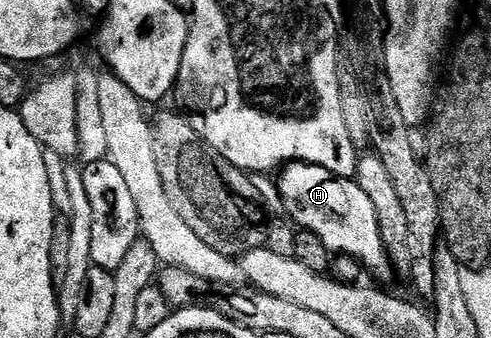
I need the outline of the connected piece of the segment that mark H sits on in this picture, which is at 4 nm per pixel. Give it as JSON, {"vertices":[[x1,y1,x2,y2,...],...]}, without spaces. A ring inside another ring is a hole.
{"vertices":[[303,161,287,164,281,173,278,193,286,208,285,216,295,226,311,229,329,247,331,254,354,257,380,280,386,281,392,277,390,256,382,246,376,207,372,207,372,199,360,191,357,180,338,177,324,167,305,165]]}

